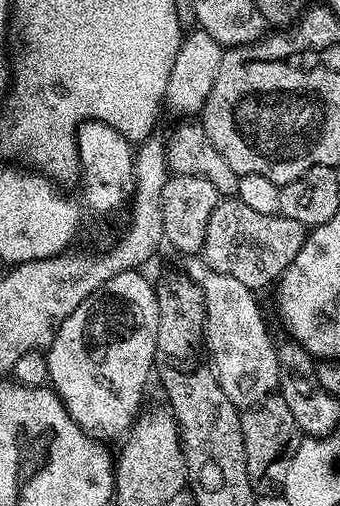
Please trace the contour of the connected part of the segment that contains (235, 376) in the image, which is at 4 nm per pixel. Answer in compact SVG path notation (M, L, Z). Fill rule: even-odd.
M185 255L184 272L202 290L206 300L206 328L203 334L204 346L209 358L210 365L214 369L217 380L228 400L232 401L234 407L239 410L247 410L258 406L264 397L271 395L278 387L279 360L277 343L273 342L260 306L256 300L255 291L244 286L240 281L214 272L209 268L199 255Z

